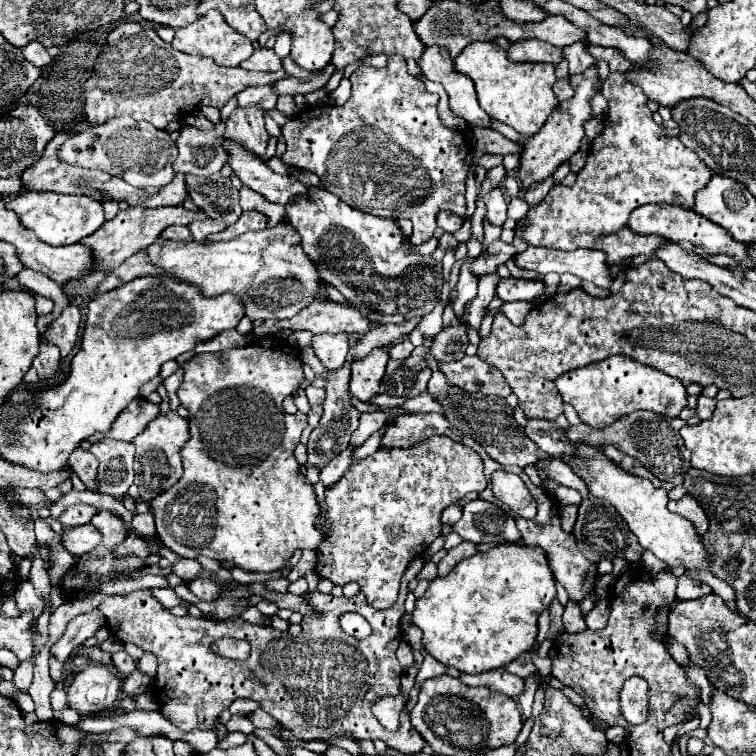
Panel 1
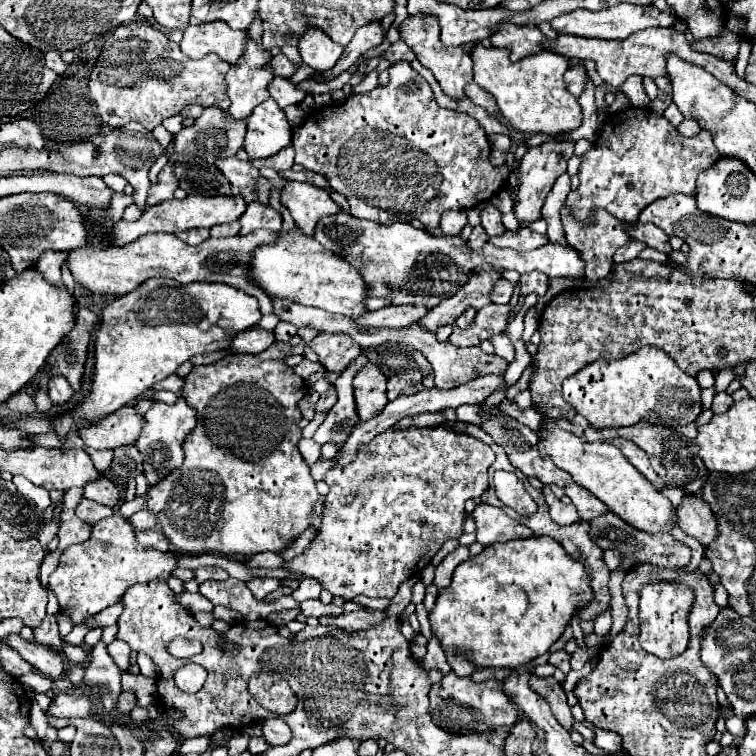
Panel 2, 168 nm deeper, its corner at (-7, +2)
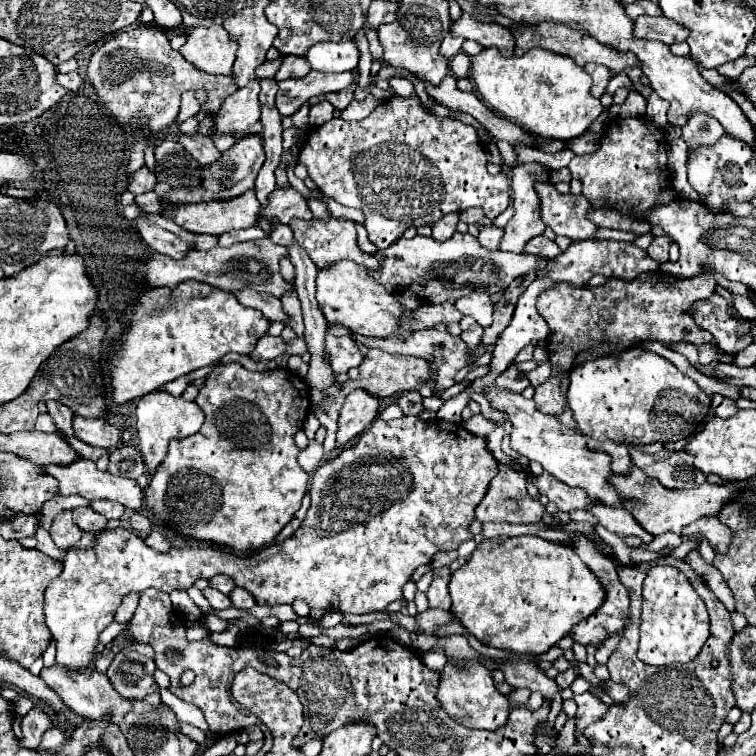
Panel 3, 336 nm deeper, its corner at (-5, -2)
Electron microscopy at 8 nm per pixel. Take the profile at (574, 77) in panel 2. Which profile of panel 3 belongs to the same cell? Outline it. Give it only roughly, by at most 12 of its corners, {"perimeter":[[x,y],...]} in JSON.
{"perimeter":[[588,63],[594,97],[602,97],[612,77],[604,65]]}

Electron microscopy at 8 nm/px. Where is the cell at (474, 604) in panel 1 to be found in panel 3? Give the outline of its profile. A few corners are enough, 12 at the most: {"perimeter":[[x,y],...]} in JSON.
{"perimeter":[[478,543],[450,579],[480,643],[538,657],[604,603],[568,547]]}

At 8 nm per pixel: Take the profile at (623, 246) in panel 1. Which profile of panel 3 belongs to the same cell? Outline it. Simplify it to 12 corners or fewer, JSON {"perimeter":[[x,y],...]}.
{"perimeter":[[536,183],[542,221],[572,241],[596,239],[584,195]]}

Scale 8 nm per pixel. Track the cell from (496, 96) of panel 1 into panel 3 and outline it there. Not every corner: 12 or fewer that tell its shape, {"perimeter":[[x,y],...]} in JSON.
{"perimeter":[[546,49],[472,57],[494,113],[574,139],[604,111],[590,75]]}

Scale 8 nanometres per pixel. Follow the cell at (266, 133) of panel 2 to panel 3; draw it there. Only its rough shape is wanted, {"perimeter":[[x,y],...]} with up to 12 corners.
{"perimeter":[[248,135],[202,167],[202,189],[170,189],[166,205],[236,197],[254,189],[262,137]]}

